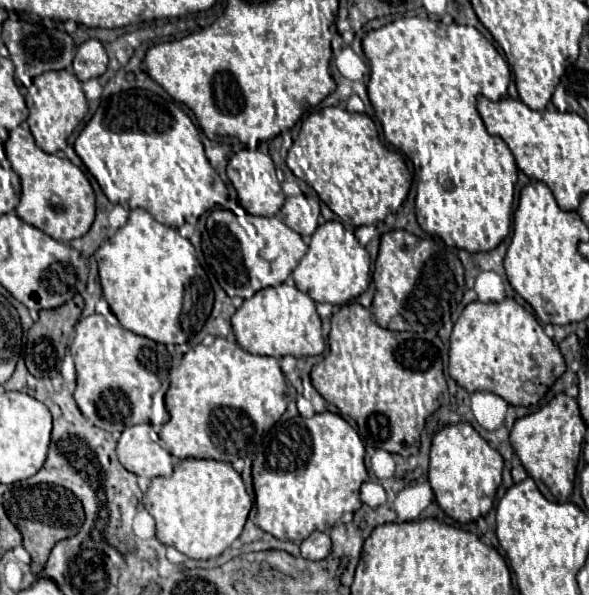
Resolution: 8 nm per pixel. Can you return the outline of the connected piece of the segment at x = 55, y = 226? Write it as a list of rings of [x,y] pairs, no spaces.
[[[20,124],[10,130],[10,138],[4,144],[6,158],[12,164],[12,170],[20,176],[22,198],[16,206],[16,214],[46,232],[50,238],[60,242],[70,242],[84,236],[96,216],[96,196],[86,174],[74,166],[68,158],[46,154],[34,142],[34,136],[28,130],[28,124]]]

